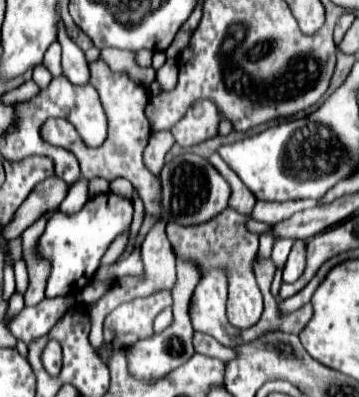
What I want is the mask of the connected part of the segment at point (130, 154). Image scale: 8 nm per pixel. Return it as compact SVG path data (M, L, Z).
M99 58L89 64L89 84L99 92L103 112L107 116L107 138L101 146L89 148L77 134L77 130L71 124L65 124L61 118L49 118L43 128L41 136L53 144L53 146L63 146L65 150L73 152L81 164L81 174L83 178L107 178L109 182L115 178L127 178L135 190L139 192L147 214L157 214L161 210L161 200L159 200L159 180L147 170L143 162L143 150L149 142L151 126L145 116L145 104L149 100L149 94L143 86L135 84L127 74L121 72L111 72L109 66Z

